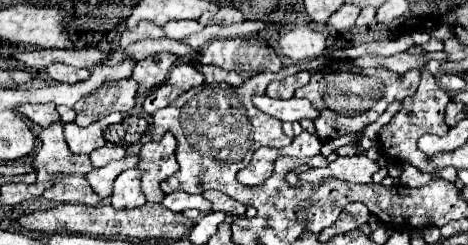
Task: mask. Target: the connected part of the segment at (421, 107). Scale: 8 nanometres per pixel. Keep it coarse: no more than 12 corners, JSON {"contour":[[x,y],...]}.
{"contour":[[421,68],[417,94],[379,132],[381,152],[429,172],[417,148],[445,134],[449,94]]}

